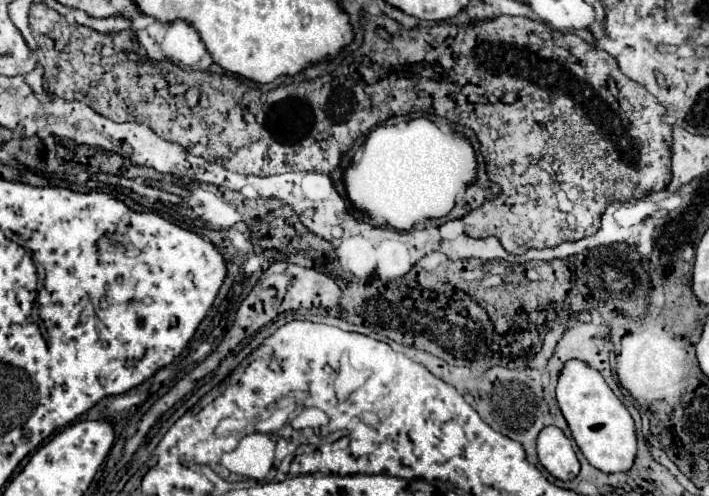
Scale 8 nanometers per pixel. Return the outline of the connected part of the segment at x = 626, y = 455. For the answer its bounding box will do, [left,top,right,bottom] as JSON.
[556,360,636,474]

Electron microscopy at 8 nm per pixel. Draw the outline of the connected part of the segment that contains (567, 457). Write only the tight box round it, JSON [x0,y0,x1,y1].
[538,428,580,480]

